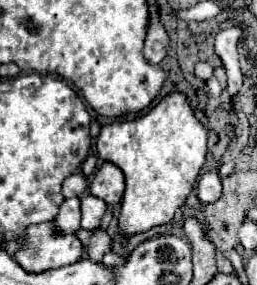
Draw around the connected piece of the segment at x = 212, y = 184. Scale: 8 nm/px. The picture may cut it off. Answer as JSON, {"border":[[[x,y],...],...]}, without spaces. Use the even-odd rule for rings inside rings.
{"border":[[[215,171],[203,173],[197,185],[197,197],[201,203],[215,203],[221,197],[221,179]]]}

